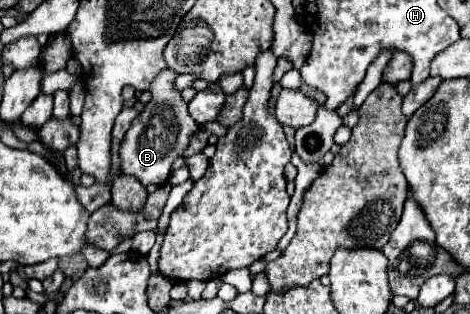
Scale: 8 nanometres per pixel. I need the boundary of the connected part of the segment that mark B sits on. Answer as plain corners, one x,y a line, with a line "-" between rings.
165,68
153,80
149,92
151,100
145,104
143,112
131,122
123,142
121,142
121,172
135,176
143,186
149,184
165,184
171,174
171,164
175,158
183,156
185,148
189,146
193,134
199,130
199,124
189,116
187,102
183,100
181,92
175,88
177,72

